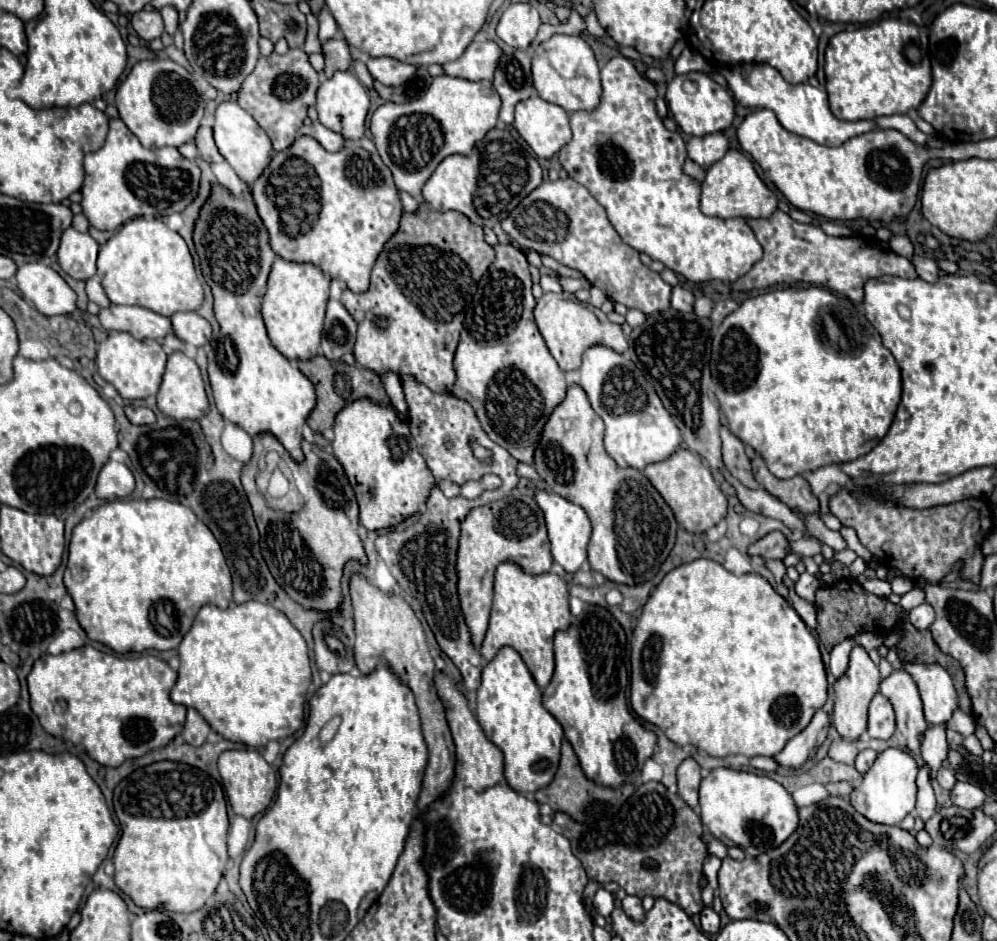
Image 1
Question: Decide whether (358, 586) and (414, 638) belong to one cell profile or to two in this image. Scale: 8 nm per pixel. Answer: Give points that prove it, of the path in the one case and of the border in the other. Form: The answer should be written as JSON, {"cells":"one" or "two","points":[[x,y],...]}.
{"cells":"one","points":[[383,625]]}

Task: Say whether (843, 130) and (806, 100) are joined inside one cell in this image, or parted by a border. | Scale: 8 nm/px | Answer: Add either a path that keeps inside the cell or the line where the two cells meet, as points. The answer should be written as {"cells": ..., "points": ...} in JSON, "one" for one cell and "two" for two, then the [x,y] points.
{"cells":"one","points":[[813,133]]}

